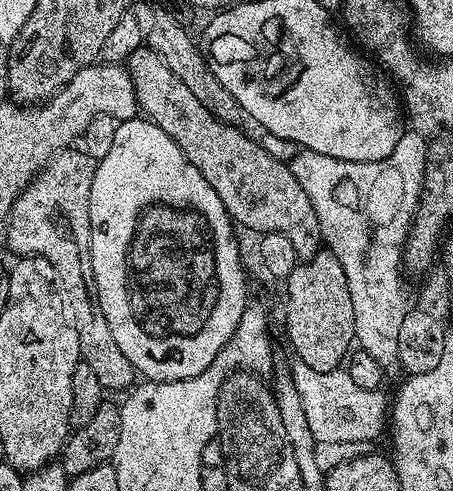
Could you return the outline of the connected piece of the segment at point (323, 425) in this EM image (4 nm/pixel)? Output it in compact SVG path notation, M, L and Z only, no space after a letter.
M299 362L293 365L290 375L302 398L302 410L317 445L360 444L363 440L374 439L383 428L385 431L390 416L390 400L383 396L383 391L363 389L346 370L319 372Z

